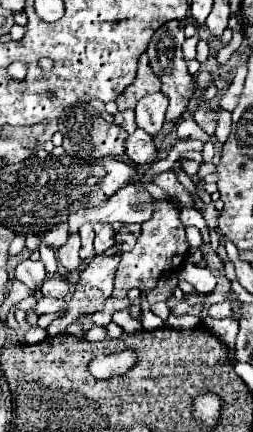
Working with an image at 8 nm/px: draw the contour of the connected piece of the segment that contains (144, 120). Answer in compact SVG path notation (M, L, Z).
M153 93L143 97L135 107L137 127L145 129L151 137L155 137L163 127L165 111L167 111L167 99L163 93Z

